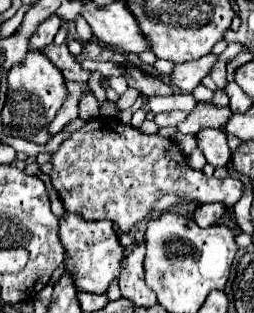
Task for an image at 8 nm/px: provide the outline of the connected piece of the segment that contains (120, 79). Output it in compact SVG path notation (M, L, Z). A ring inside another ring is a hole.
M118 75L118 77L102 77L102 79L100 79L100 85L102 85L102 87L106 87L106 85L112 87L118 95L122 95L122 93L128 89L124 75Z

